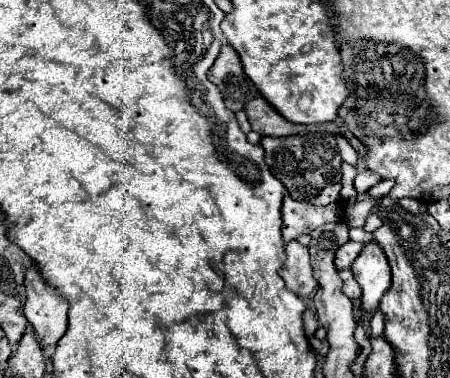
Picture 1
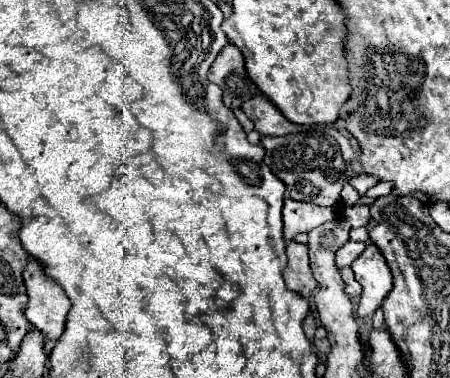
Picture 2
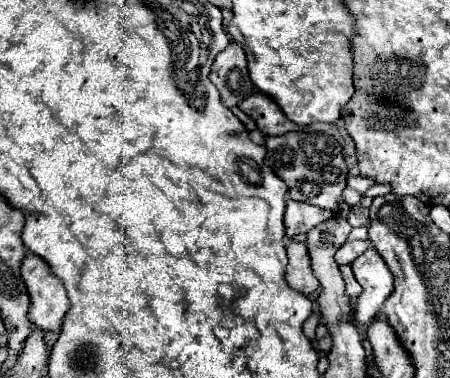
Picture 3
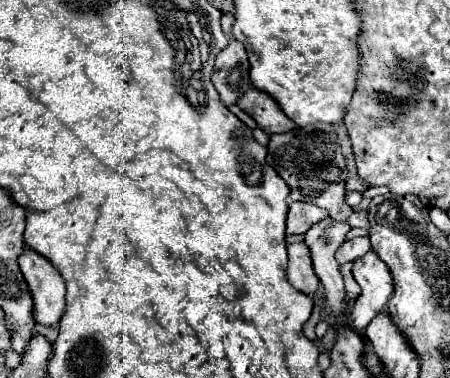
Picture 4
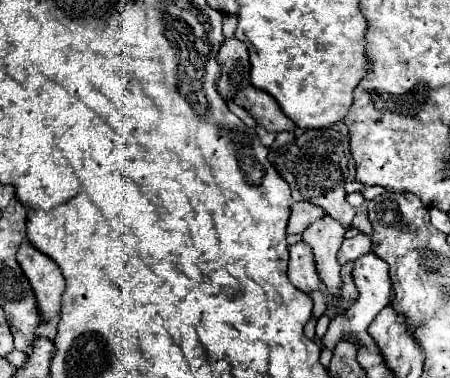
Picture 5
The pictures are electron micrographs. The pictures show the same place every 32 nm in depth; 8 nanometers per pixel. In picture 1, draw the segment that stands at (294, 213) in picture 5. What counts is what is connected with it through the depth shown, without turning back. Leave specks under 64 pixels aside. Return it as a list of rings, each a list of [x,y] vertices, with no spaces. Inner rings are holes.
[[[284,196],[282,202],[282,238],[290,242],[302,234],[310,234],[318,226],[326,222],[338,222],[344,218],[342,202],[334,202],[330,206],[312,206],[308,202],[292,200]]]

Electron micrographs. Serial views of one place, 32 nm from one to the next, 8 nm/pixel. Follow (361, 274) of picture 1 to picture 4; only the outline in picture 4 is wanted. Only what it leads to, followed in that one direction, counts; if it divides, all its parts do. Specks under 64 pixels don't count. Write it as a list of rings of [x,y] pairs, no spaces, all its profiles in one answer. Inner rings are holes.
[[[368,250],[364,256],[356,258],[352,272],[362,292],[350,312],[342,316],[340,324],[366,330],[368,322],[372,322],[372,318],[388,302],[388,296],[392,296],[392,274],[374,250]]]

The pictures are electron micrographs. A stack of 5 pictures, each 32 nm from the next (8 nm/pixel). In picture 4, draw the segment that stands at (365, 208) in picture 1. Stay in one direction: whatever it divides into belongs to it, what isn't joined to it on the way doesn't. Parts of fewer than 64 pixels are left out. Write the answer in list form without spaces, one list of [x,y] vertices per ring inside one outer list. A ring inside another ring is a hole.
[[[356,208],[356,210],[352,212],[352,216],[348,218],[348,224],[350,224],[350,226],[368,228],[368,212],[366,212],[366,210],[360,210],[360,208]]]

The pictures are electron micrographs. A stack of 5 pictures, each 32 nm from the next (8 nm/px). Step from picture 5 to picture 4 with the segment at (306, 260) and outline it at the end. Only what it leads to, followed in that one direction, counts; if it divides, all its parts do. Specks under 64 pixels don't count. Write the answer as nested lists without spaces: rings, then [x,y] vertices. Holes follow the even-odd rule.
[[[304,242],[300,244],[288,244],[288,268],[286,268],[288,282],[300,290],[302,294],[316,294],[320,290],[320,282],[312,270],[312,258],[308,252],[308,246]]]

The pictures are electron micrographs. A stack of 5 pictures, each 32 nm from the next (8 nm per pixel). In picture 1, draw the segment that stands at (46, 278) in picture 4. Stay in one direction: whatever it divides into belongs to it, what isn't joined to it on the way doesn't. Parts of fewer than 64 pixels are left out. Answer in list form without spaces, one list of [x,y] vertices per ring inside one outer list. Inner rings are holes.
[[[36,268],[26,272],[26,304],[24,314],[34,328],[36,340],[42,348],[56,346],[66,332],[68,302],[48,286]]]

